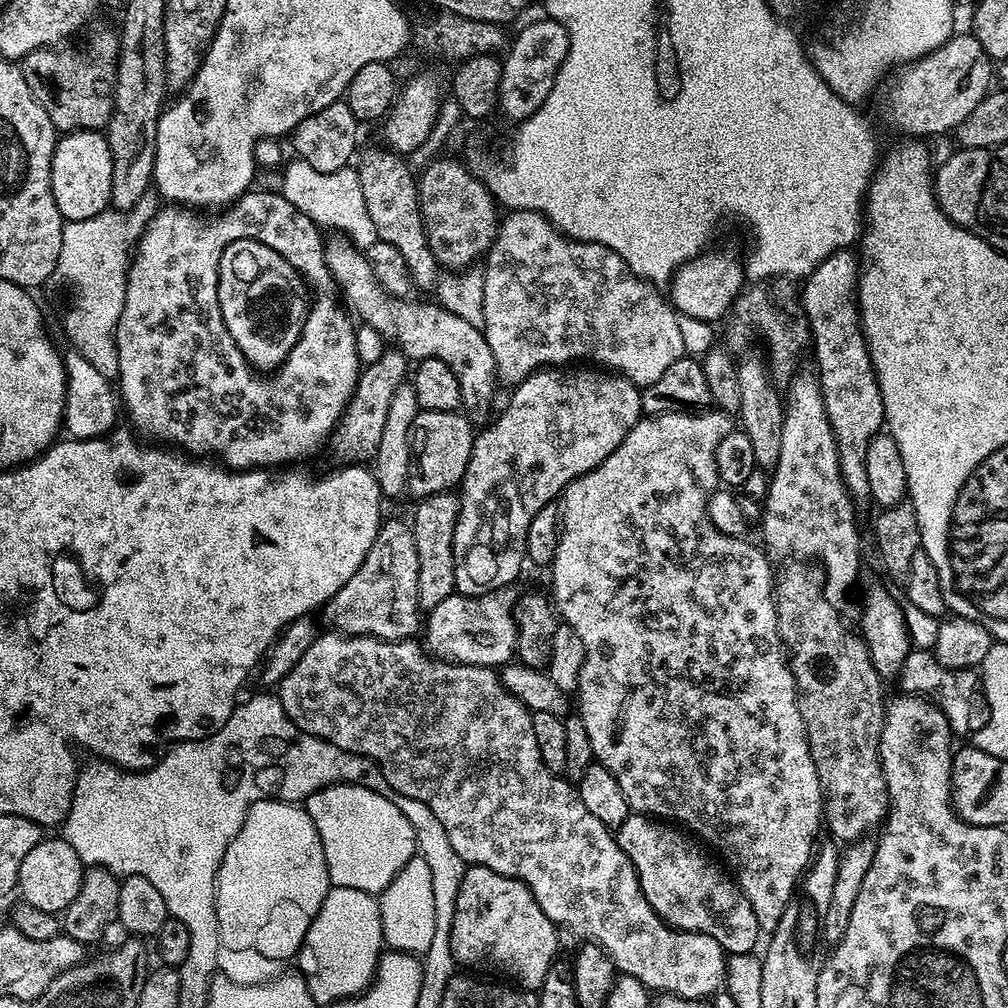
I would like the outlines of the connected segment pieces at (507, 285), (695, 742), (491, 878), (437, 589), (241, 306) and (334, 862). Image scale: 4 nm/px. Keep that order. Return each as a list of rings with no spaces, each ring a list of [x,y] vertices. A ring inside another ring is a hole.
[[[517,208],[507,213],[508,217],[499,221],[496,229],[496,238],[492,242],[486,257],[488,265],[482,269],[484,277],[484,326],[483,333],[486,342],[490,346],[490,354],[494,354],[496,370],[501,381],[508,386],[515,386],[521,380],[525,380],[531,372],[549,366],[568,366],[571,360],[593,360],[593,365],[603,366],[613,373],[625,376],[629,382],[637,386],[643,386],[650,382],[658,382],[658,377],[666,371],[673,362],[685,355],[682,342],[681,319],[672,306],[659,296],[657,289],[647,280],[636,276],[626,266],[626,262],[614,250],[610,250],[601,244],[585,244],[583,240],[572,240],[564,233],[556,229],[541,212],[531,212]]]
[[[705,410],[699,414],[664,412],[660,416],[649,415],[633,426],[614,454],[610,454],[594,470],[572,481],[558,500],[560,537],[550,565],[550,596],[559,619],[577,632],[585,646],[585,662],[575,692],[580,699],[578,715],[582,718],[582,726],[586,726],[595,763],[606,766],[606,770],[618,778],[622,794],[626,794],[626,802],[633,813],[675,822],[689,833],[697,832],[705,845],[713,844],[720,851],[719,859],[730,869],[731,875],[744,891],[744,897],[750,902],[754,918],[758,918],[760,923],[761,933],[771,934],[775,932],[782,914],[793,903],[792,891],[795,888],[797,891],[814,855],[816,835],[820,828],[822,832],[825,794],[820,786],[814,758],[810,754],[808,735],[796,701],[796,679],[792,665],[780,638],[774,576],[772,580],[769,557],[761,549],[760,553],[758,549],[751,548],[747,539],[720,533],[708,513],[708,497],[718,488],[718,442],[722,442],[722,438],[726,438],[733,428],[733,417],[719,410]]]
[[[482,864],[465,867],[450,930],[450,950],[457,965],[489,968],[509,976],[504,978],[513,985],[539,990],[553,971],[552,959],[558,955],[556,929],[557,925],[546,918],[542,906],[538,906],[534,894],[522,881],[500,876]]]
[[[445,490],[423,497],[417,504],[420,505],[410,519],[410,527],[414,534],[414,546],[418,546],[418,598],[421,609],[431,610],[456,592],[452,539],[460,513],[460,497],[455,491]]]
[[[235,240],[222,250],[216,297],[220,303],[220,317],[226,322],[230,338],[234,338],[238,350],[242,350],[253,369],[268,374],[279,368],[290,350],[294,350],[300,331],[304,329],[304,319],[308,317],[310,292],[304,277],[278,254],[278,250],[270,250],[270,246],[261,240]]]
[[[358,782],[320,788],[308,796],[304,807],[319,832],[334,886],[379,895],[417,853],[416,831],[396,802]]]

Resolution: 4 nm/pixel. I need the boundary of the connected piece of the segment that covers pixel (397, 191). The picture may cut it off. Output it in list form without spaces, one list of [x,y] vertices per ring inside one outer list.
[[[379,147],[368,148],[365,152],[363,149],[358,156],[358,173],[366,211],[374,222],[378,240],[390,242],[402,254],[402,258],[406,258],[406,266],[410,270],[413,285],[417,289],[421,288],[422,291],[431,293],[436,287],[438,265],[424,229],[424,215],[420,213],[417,177],[403,155],[387,147]]]

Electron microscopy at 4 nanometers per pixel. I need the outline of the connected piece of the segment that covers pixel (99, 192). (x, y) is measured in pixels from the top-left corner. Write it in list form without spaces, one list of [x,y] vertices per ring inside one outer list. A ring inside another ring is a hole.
[[[103,131],[70,132],[61,135],[52,151],[52,193],[65,221],[94,218],[110,204],[112,159]]]

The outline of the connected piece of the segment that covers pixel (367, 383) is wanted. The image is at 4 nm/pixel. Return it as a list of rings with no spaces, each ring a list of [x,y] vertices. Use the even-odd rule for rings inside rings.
[[[399,350],[392,351],[382,353],[377,360],[372,360],[369,364],[367,361],[361,367],[354,394],[348,399],[344,414],[340,417],[340,423],[333,428],[330,437],[332,456],[340,460],[336,462],[352,466],[357,462],[371,461],[375,457],[378,442],[382,442],[382,429],[386,427],[386,414],[390,411],[390,400],[410,376],[409,357]]]

